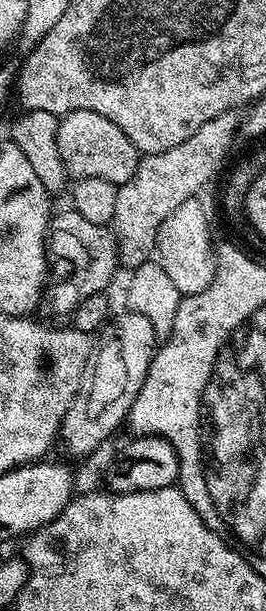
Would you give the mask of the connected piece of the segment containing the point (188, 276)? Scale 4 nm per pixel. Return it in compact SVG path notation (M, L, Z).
M189 198L176 212L172 212L160 224L156 261L168 272L172 284L182 295L199 294L212 284L216 276L216 238L210 235L210 218L198 198Z

